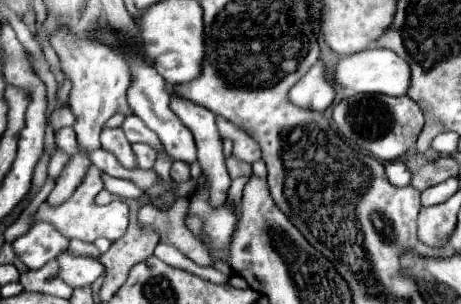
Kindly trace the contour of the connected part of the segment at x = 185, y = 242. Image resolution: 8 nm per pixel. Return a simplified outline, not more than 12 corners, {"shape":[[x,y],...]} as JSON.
{"shape":[[189,198],[169,210],[142,208],[142,224],[178,246],[198,266],[212,266],[204,244],[184,226]]}

